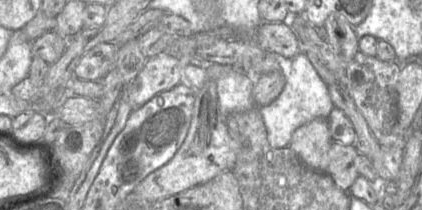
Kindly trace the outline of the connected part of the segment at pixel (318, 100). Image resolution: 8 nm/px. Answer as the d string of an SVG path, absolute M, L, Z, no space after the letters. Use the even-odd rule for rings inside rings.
M299 52L287 62L286 82L282 92L270 104L259 107L271 147L284 148L290 143L293 132L315 118L327 119L334 104L328 85L321 79L307 55Z

